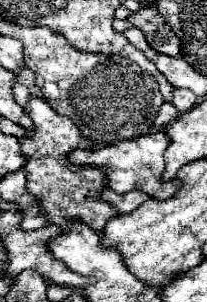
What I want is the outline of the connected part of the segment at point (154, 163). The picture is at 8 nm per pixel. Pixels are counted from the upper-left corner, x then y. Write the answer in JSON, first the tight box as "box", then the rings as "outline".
{"box":[70,133,182,199],"outline":[[[152,133],[152,135],[142,135],[136,139],[120,141],[108,147],[94,147],[92,151],[74,151],[70,153],[70,161],[76,165],[96,165],[104,167],[108,173],[108,185],[116,193],[128,193],[128,191],[144,191],[154,199],[170,199],[176,193],[176,187],[182,183],[178,179],[172,181],[162,181],[162,171],[164,171],[164,151],[170,145],[170,137],[166,133]]]}

